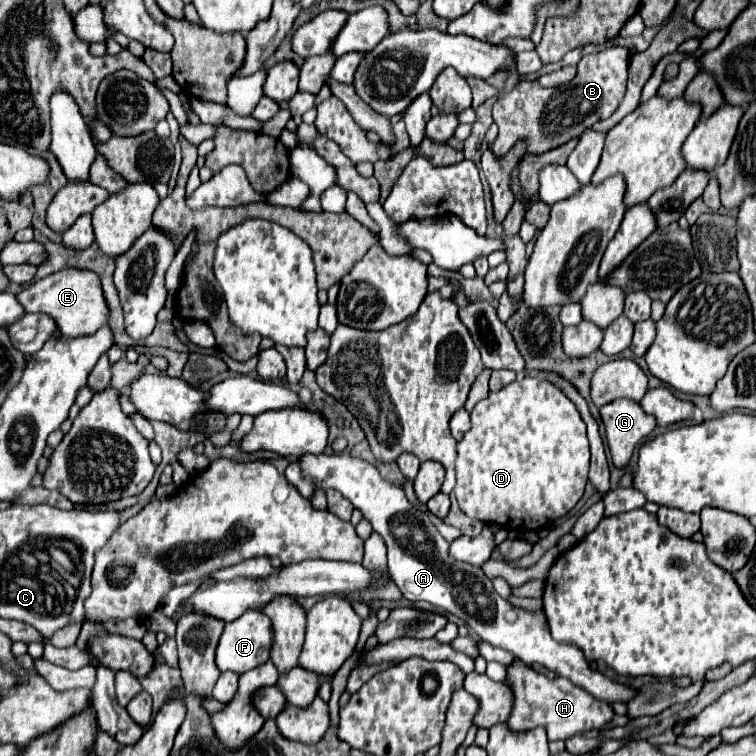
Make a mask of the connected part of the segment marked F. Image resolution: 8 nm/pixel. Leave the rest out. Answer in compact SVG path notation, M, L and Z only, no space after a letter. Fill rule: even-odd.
M244 612L244 616L232 624L224 626L220 636L220 644L216 648L216 666L220 672L236 672L244 674L270 658L272 648L272 626L268 624L268 616L264 612Z

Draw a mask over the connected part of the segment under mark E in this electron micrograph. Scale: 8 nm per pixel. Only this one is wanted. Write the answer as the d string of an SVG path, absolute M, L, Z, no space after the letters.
M66 268L64 272L56 272L30 284L20 294L16 294L16 298L26 314L40 312L50 316L58 330L68 338L92 334L108 322L108 306L102 296L100 280L94 272L76 272L76 268Z

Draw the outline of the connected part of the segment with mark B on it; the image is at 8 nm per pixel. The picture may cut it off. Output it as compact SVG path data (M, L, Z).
M610 46L598 54L586 54L580 64L578 64L578 74L572 82L560 84L556 88L542 88L538 82L530 80L520 80L510 92L500 96L494 106L492 106L492 118L498 124L498 136L496 140L488 146L496 158L506 156L518 140L526 142L526 154L544 154L552 148L558 148L566 144L568 140L580 136L586 128L596 124L598 120L604 120L614 114L618 108L620 100L624 98L624 88L626 88L626 78L628 78L628 62L630 62L630 52L624 46Z

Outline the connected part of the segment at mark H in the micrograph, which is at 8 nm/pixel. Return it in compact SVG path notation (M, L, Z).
M520 660L508 666L508 680L514 692L514 706L506 724L512 732L526 732L544 726L548 740L566 740L576 732L598 730L606 726L614 716L614 710L608 702L596 700L592 694L572 684L568 678L550 680L544 674L534 672L530 666L524 666Z

